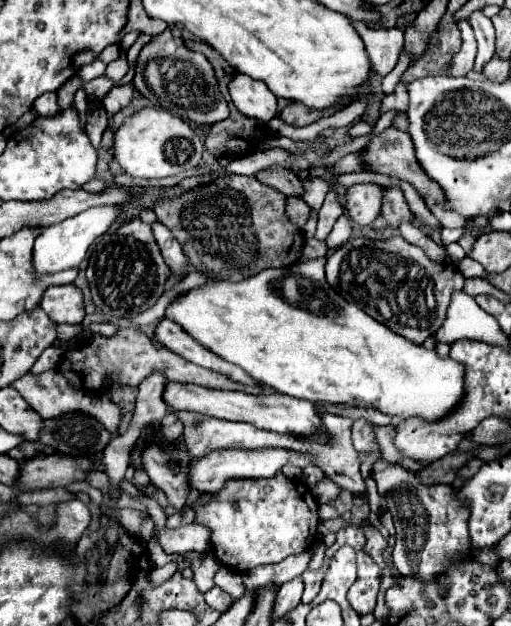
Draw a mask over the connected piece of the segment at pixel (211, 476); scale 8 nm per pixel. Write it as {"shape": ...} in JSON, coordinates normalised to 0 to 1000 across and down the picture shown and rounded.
{"shape":[[[429,717],[417,720],[393,733],[374,736],[374,756],[370,756],[370,772],[386,778],[389,784],[417,784],[425,788],[444,768],[452,765],[526,765],[542,752],[550,752],[554,743],[577,743],[577,746],[601,746],[616,743],[613,724],[585,724],[585,720],[566,720],[566,717]]]}

